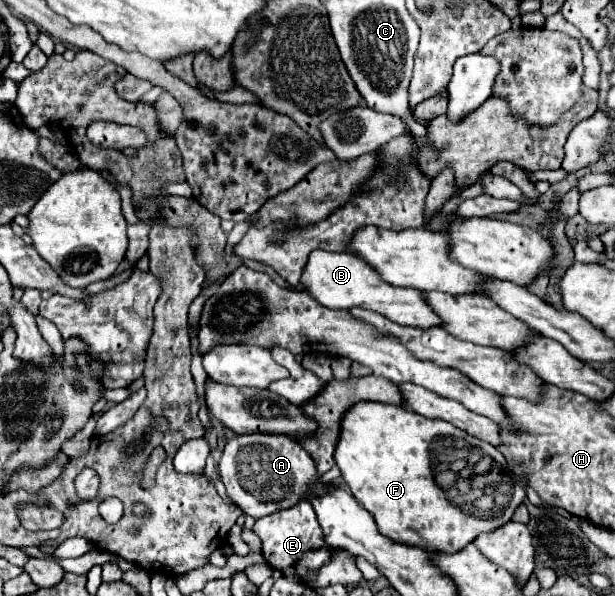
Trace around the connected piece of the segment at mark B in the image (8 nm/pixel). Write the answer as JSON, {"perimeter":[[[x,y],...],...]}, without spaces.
{"perimeter":[[[311,251],[309,261],[301,275],[301,283],[307,285],[307,293],[311,293],[317,301],[321,301],[321,305],[329,309],[363,307],[363,309],[377,311],[399,325],[417,327],[417,329],[431,329],[431,327],[441,325],[439,315],[425,301],[423,291],[401,289],[401,287],[389,285],[385,279],[381,279],[379,273],[373,271],[371,265],[367,265],[361,257],[351,255],[351,253]]]}

